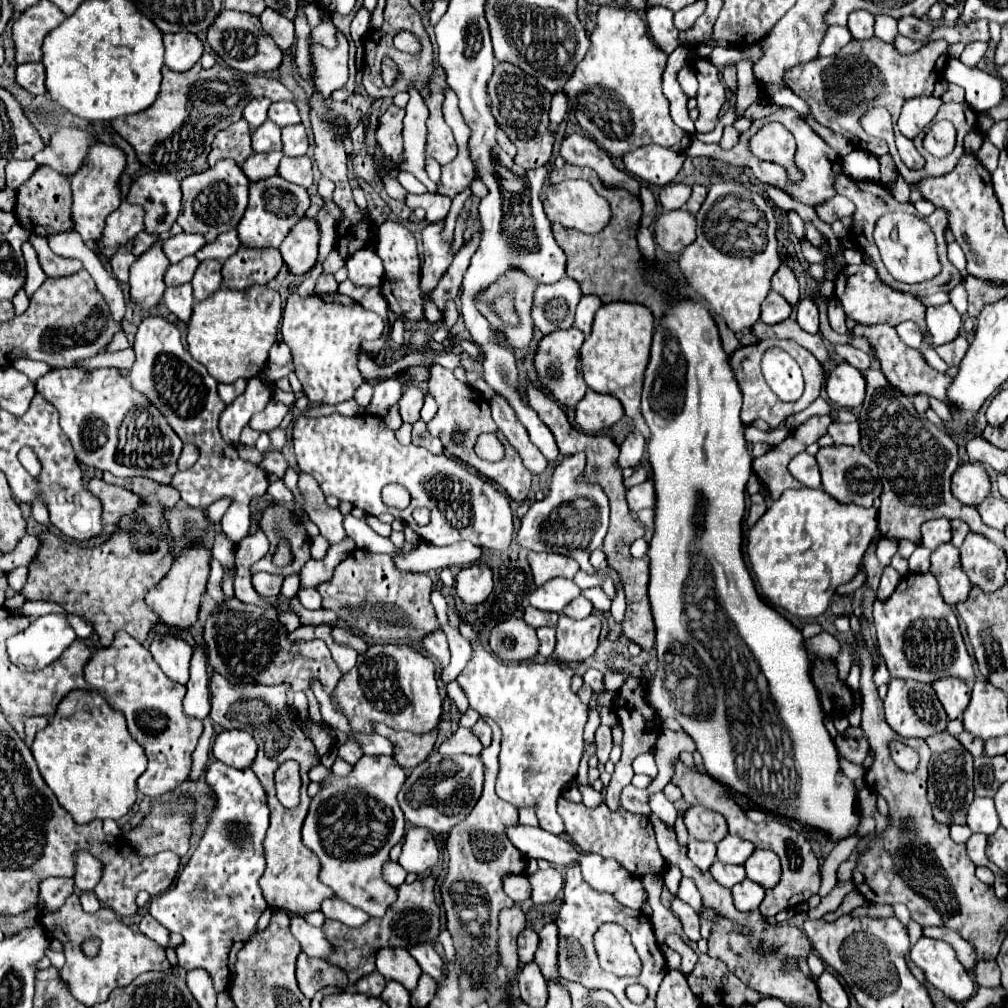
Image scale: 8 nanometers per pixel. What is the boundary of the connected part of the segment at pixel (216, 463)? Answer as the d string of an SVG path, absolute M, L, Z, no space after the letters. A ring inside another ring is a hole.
M144 317L138 325L132 349L136 353L136 363L130 369L134 389L148 395L148 399L162 411L170 427L184 443L194 443L200 447L202 457L196 461L196 465L176 472L170 485L180 493L182 501L192 507L208 507L222 497L232 499L232 505L224 515L222 529L230 541L240 543L248 535L250 527L250 501L266 493L268 473L258 465L240 461L236 447L224 443L218 429L218 419L226 405L216 391L218 381L212 379L206 367L194 361L192 355L182 347L178 327L166 317Z

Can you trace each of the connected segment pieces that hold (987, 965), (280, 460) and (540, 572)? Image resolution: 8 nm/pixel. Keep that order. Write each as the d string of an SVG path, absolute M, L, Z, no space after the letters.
M978 961L974 983L978 987L996 987L1000 985L1000 967L996 961Z
M266 451L262 461L260 461L260 465L266 467L266 471L276 473L278 477L282 477L284 469L288 467L288 463L286 463L286 459L284 459L284 455L280 451Z
M528 553L528 565L538 587L554 577L572 579L580 569L574 559L568 559L558 553Z

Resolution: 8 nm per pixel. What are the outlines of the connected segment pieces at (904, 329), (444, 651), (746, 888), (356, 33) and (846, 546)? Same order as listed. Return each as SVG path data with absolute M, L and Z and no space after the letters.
M912 321L900 323L900 325L896 327L896 333L900 335L900 341L906 343L908 347L912 347L912 349L918 349L918 347L922 345L922 331L920 331L918 325L912 323Z
M440 629L432 631L432 635L426 635L426 637L422 639L422 643L424 643L424 649L442 663L442 667L448 665L448 659L450 659L448 641L446 641L446 635L444 635Z
M744 879L736 887L732 887L732 895L738 911L754 911L760 907L764 899L764 887L760 887L758 883L752 883L750 879Z
M360 7L352 19L352 25L350 25L350 35L356 43L356 63L358 63L358 69L362 69L362 55L364 55L364 37L368 33L368 27L370 27L370 11L366 11L366 7Z
M802 487L784 491L780 499L774 501L760 521L750 529L746 545L748 561L768 603L804 619L822 615L828 609L836 587L850 583L860 571L862 557L876 531L876 515L878 511L874 507L864 509L856 507L854 503L840 503L822 489Z

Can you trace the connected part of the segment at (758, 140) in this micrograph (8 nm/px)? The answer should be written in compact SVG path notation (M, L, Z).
M766 123L758 133L750 137L750 153L770 163L780 163L788 171L788 179L800 179L800 169L794 161L794 137L786 131L782 123Z

